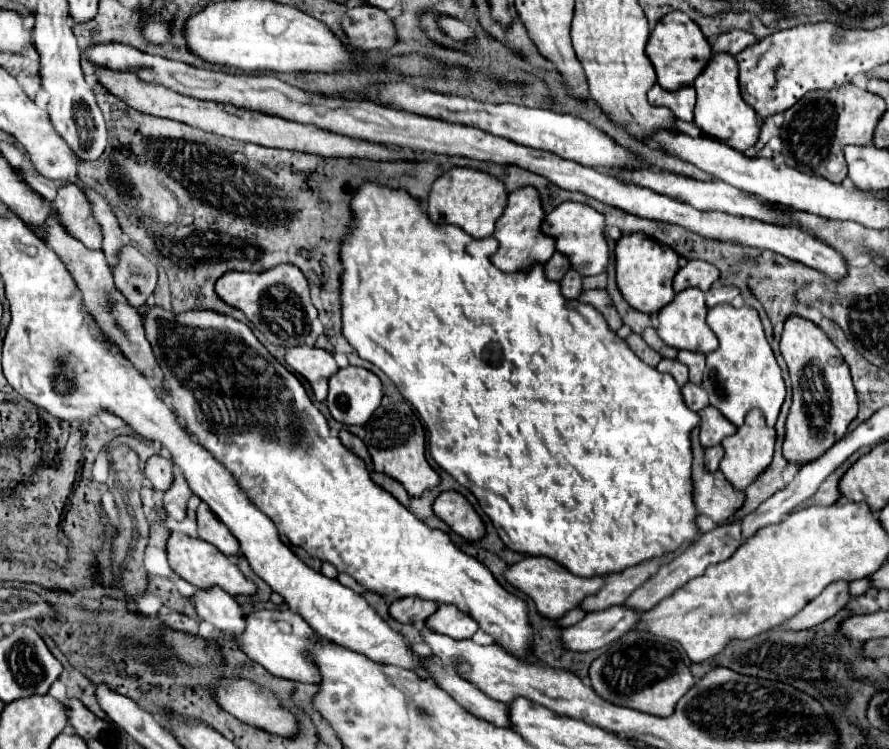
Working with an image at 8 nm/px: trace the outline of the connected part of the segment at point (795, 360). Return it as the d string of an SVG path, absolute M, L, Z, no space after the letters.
M787 316L781 334L781 354L793 384L793 404L785 420L783 456L787 460L809 462L845 436L849 422L857 416L855 388L839 348L829 340L823 328L803 316Z

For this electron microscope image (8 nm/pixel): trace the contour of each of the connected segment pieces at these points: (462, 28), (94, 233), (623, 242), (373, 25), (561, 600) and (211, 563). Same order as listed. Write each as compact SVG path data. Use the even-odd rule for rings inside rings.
M441 16L439 26L453 38L453 40L469 40L473 36L471 28L465 26L461 20L451 18L451 16Z
M65 184L57 190L55 208L65 230L81 240L87 248L101 250L101 228L95 222L89 198L75 184Z
M641 232L625 234L617 240L615 266L617 266L619 290L631 308L635 308L639 312L655 314L673 300L675 290L673 290L671 282L679 270L679 254L673 248L659 244L657 240L641 234Z
M367 4L347 10L343 30L349 36L351 46L363 52L389 50L397 42L393 18L385 10Z
M527 556L527 558L523 558L521 562L509 566L509 570L505 572L505 578L515 588L519 588L527 596L531 596L535 600L535 604L537 604L539 614L543 614L545 618L551 618L551 620L559 620L569 610L579 608L581 602L587 596L597 594L605 586L605 578L603 576L595 576L595 578L573 576L567 568L563 568L561 564L557 564L555 560L551 560L547 556Z
M171 532L169 540L167 540L167 554L169 554L169 566L171 570L181 576L183 580L187 580L193 586L199 588L209 588L219 584L225 592L229 592L231 596L237 594L253 594L255 592L255 584L249 582L241 570L225 556L221 554L213 544L201 540L201 538L191 538L183 532Z

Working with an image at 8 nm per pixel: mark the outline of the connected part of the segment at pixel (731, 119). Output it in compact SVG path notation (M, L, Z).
M719 52L719 54L711 56L711 60L703 68L703 72L693 82L693 86L697 90L695 124L709 138L721 140L721 142L729 144L731 148L743 152L743 150L751 148L757 142L757 138L759 138L759 124L757 124L755 110L751 106L747 106L743 102L743 98L741 98L737 74L739 74L739 66L737 66L737 60L731 54Z

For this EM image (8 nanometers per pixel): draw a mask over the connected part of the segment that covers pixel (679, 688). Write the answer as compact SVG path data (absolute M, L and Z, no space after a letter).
M659 640L613 642L599 658L593 660L589 668L591 686L611 704L665 718L673 714L677 700L681 700L681 696L685 696L685 692L695 684L695 678L677 648L679 646L673 642Z

